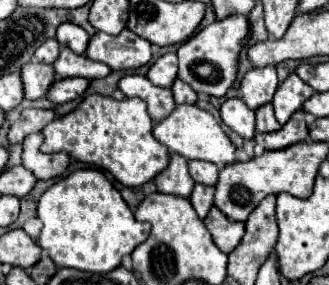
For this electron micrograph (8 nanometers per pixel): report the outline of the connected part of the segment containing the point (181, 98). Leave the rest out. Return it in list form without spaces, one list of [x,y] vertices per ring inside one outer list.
[[[182,80],[174,82],[172,92],[174,92],[176,104],[196,104],[196,92],[188,84],[184,84]]]

